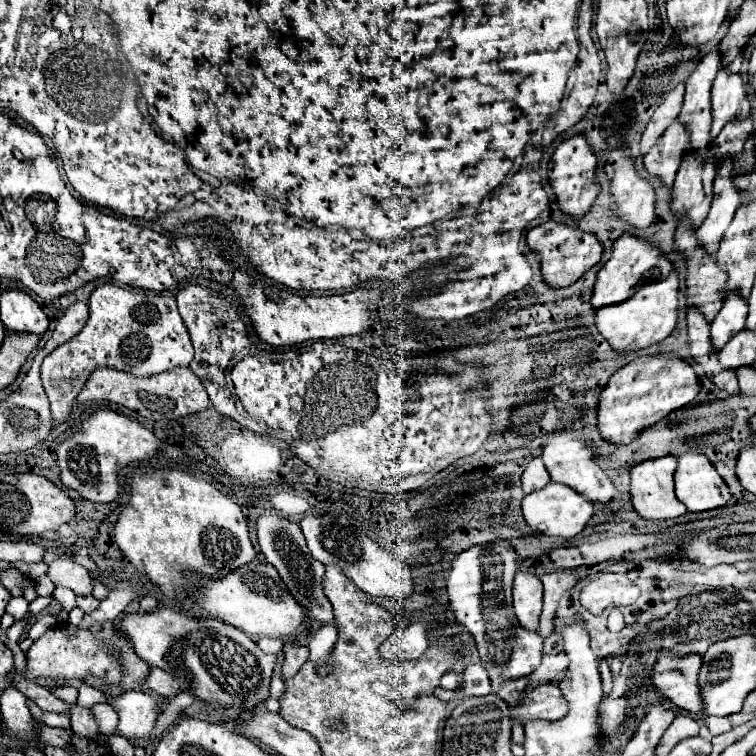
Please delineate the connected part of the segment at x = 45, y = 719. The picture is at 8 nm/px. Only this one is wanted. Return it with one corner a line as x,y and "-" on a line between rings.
47,711
42,715
42,723
50,727
63,729
68,729
71,726
70,718
67,715

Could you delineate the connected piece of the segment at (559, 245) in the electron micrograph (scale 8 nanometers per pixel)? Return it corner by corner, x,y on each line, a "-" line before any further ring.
542,223
528,231
526,235
528,247
540,253
542,263
542,277
550,287
566,287
580,279
584,271
588,271
592,265
596,265
602,259
604,247
598,241
594,233
586,233
578,227
570,227
564,223

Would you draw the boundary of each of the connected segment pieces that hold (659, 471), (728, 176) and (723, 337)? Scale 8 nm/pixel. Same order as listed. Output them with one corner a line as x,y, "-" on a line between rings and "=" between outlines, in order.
674,455
646,459
646,461
636,463
630,469
630,497
632,497
634,509
638,511
640,517
670,519
670,517
684,515
688,511
688,509
684,509
682,501
678,501
678,497
674,495
674,489
672,489
672,473
674,471
676,471
676,457
=
724,157
720,163
720,169
718,169
718,175
714,179
714,199
712,199
708,217
704,219
700,229
696,229
696,237
698,237
700,245
704,245
704,249
708,249
712,253
718,251
720,237
726,233
726,229
742,201
742,191
736,189
734,181
732,181
734,179
732,169
734,169
734,159
=
736,289
730,291
724,299
722,309
718,311
716,319
712,321
710,337
712,337
712,345
716,345
716,351
722,349
734,333
744,329
746,313
748,313
746,299
740,295
740,291
736,291

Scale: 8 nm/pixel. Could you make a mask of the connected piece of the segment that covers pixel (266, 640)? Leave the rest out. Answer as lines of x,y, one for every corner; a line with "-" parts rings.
260,637
258,639
258,647
264,651
264,653
278,653
282,649
282,643
280,639
270,639
270,637

